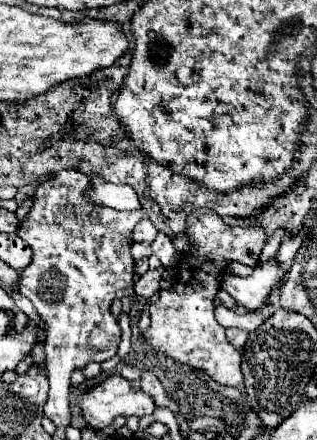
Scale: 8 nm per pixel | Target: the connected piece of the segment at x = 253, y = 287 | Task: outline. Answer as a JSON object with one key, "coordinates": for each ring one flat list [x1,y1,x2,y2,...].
{"coordinates":[[273,255,267,261,257,263,249,277,225,277,221,287,233,295,233,299,247,311,259,311,267,305,267,297,271,295,273,287,285,279,285,273,287,271,281,263,277,263,277,257]]}

